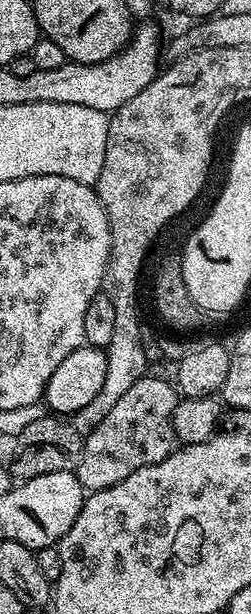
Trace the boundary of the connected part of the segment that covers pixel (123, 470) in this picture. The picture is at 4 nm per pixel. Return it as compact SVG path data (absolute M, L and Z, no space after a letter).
M148 374L133 382L133 386L129 386L127 393L117 401L117 406L105 414L101 426L85 437L83 457L74 474L88 493L117 486L117 482L125 482L129 474L145 470L145 466L153 466L175 451L177 441L173 430L173 410L177 410L181 397L176 385L167 380Z

